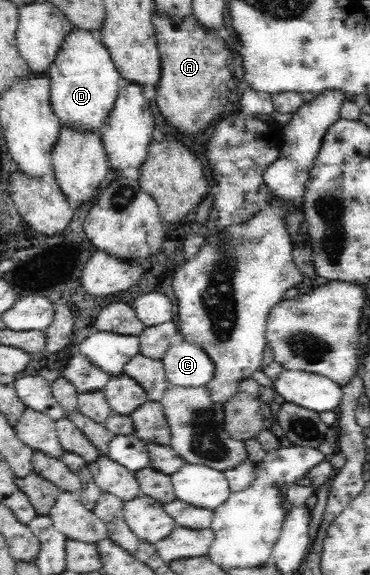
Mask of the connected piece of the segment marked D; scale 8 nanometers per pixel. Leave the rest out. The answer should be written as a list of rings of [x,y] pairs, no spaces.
[[[72,28],[66,34],[46,75],[50,81],[50,104],[64,128],[93,129],[100,134],[120,88],[120,73],[110,51],[97,34],[89,29]]]

